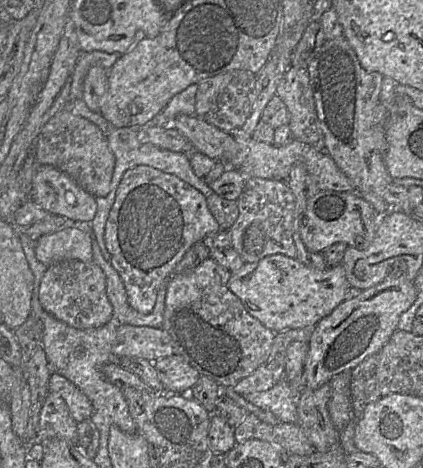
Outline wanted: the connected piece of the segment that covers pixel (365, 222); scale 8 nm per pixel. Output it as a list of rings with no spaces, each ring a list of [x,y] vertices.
[[[320,191],[308,200],[298,232],[306,248],[315,253],[322,253],[339,242],[346,243],[348,247],[365,250],[375,237],[379,217],[372,205],[356,191]]]

